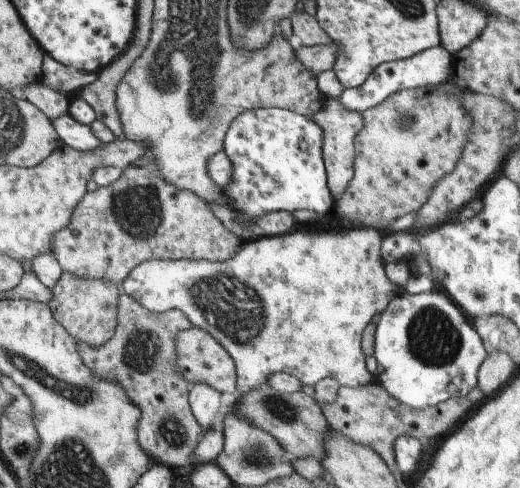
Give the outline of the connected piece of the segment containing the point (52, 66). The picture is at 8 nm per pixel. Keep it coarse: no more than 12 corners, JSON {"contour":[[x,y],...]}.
{"contour":[[45,54],[40,79],[60,96],[92,84],[81,73]]}

